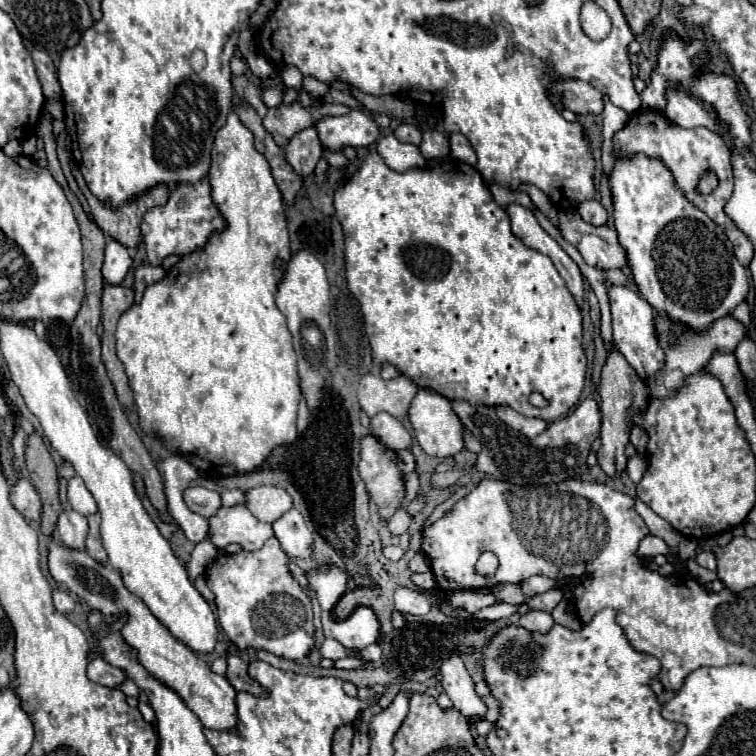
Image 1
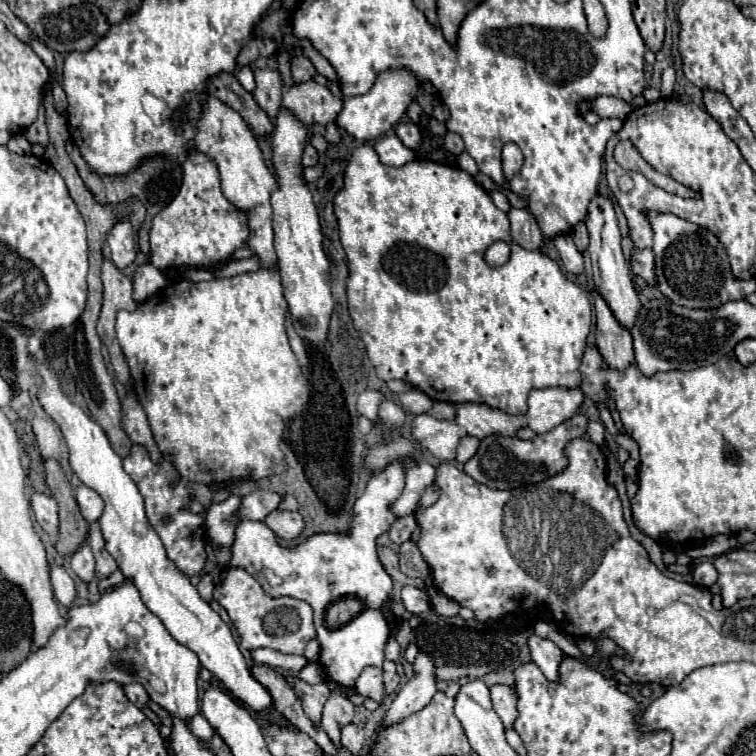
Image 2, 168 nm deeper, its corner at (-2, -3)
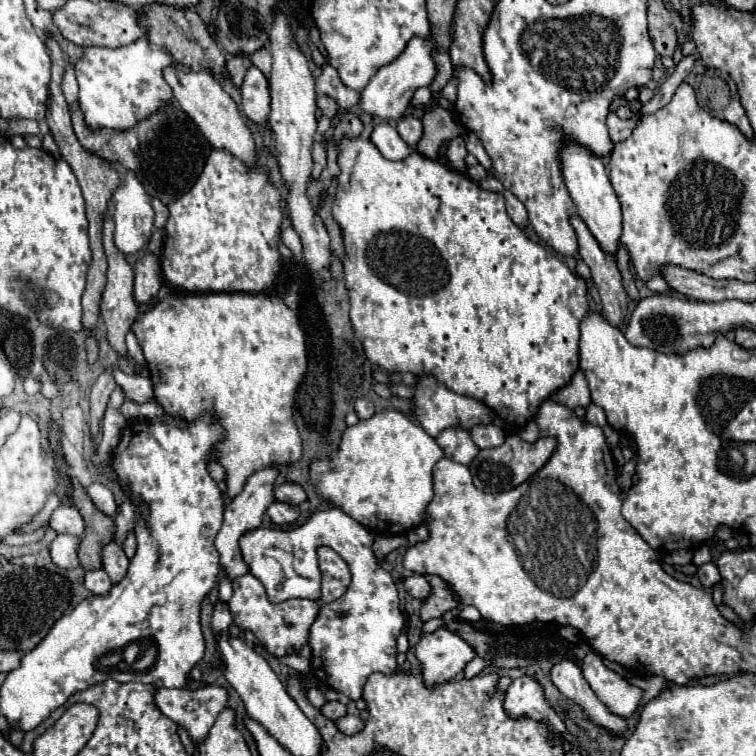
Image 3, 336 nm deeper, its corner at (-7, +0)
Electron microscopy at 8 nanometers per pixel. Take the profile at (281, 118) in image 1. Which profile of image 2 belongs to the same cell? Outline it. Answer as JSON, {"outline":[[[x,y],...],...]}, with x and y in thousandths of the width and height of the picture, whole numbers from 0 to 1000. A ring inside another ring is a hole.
{"outline":[[[407,106],[399,111],[386,114],[376,127],[373,135],[378,143],[389,143],[394,153],[399,153],[399,161],[405,167],[413,167],[415,161],[421,164],[434,164],[442,161],[452,146],[452,130],[442,127],[437,116]]]}

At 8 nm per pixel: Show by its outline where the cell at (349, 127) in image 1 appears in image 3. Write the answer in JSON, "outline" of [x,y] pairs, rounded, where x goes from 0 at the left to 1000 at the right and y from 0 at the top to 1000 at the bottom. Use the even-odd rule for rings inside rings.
{"outline":[[[546,49],[538,57],[536,67],[522,81],[517,81],[515,86],[507,86],[496,97],[496,102],[488,107],[488,112],[478,120],[478,134],[475,134],[478,147],[491,152],[491,155],[504,155],[512,160],[528,157],[536,149],[536,144],[541,142],[549,118],[565,115],[575,102],[575,81],[570,78],[570,67],[573,67],[570,52],[562,54],[554,49]]]}

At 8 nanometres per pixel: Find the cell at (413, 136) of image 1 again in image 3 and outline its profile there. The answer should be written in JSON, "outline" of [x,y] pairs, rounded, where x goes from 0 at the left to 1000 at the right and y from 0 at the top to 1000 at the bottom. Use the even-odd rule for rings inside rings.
{"outline":[[[533,155],[525,160],[525,173],[530,179],[530,184],[544,194],[549,197],[549,192],[554,189],[557,179],[560,179],[560,164],[557,157],[549,157],[549,155]]]}

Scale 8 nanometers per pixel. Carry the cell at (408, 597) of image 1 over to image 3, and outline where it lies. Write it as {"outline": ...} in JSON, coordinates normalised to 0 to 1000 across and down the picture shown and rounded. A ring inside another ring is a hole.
{"outline":[[[544,761],[544,763],[538,763],[536,769],[533,769],[533,774],[536,774],[536,782],[544,787],[544,790],[549,790],[549,792],[565,792],[567,790],[567,784],[570,784],[570,774],[565,771],[565,766],[560,763],[560,761]]]}

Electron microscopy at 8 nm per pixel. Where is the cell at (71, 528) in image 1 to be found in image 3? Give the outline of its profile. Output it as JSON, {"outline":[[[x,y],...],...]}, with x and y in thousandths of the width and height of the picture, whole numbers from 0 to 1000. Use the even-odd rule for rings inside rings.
{"outline":[[[136,753],[112,755],[112,776],[126,787],[139,787],[147,779],[147,769]]]}

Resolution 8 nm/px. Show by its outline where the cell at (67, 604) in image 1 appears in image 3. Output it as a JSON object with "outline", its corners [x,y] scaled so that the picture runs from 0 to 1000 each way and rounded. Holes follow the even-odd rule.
{"outline":[[[75,708],[67,718],[67,742],[81,753],[102,753],[104,742],[99,734],[102,710],[97,708]]]}

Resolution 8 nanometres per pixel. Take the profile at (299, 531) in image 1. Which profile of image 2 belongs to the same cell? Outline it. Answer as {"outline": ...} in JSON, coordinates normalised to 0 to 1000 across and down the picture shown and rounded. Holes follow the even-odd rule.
{"outline":[[[362,675],[360,680],[354,680],[354,685],[349,688],[354,693],[354,698],[376,712],[376,714],[389,714],[399,701],[402,701],[402,688],[394,677],[381,677],[381,675]]]}

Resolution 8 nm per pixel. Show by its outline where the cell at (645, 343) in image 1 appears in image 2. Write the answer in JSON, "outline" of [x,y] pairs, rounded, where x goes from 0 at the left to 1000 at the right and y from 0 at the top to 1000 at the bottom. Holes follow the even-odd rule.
{"outline":[[[788,257],[780,265],[778,286],[775,286],[775,302],[778,302],[778,310],[780,310],[778,333],[780,333],[780,341],[783,341],[783,360],[786,360],[788,384],[804,399],[812,418],[817,421],[817,426],[825,434],[836,434],[839,418],[844,415],[844,407],[847,407],[847,397],[844,397],[844,389],[841,389],[836,368],[833,368],[833,354],[831,354],[828,341],[823,336],[823,325],[820,325],[823,312],[820,312],[820,304],[817,304],[815,280],[812,280],[812,270],[810,270],[807,262]]]}

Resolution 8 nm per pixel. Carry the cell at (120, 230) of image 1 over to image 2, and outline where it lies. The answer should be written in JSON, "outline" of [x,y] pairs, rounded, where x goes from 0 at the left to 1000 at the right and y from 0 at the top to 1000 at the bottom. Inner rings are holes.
{"outline":[[[95,185],[90,188],[87,196],[90,196],[90,204],[93,204],[93,209],[98,212],[98,217],[101,217],[101,222],[103,222],[103,228],[106,228],[111,243],[124,254],[127,265],[135,265],[135,267],[164,267],[164,265],[169,265],[172,259],[180,259],[180,262],[185,262],[185,265],[190,267],[196,283],[193,283],[190,299],[185,302],[185,331],[188,331],[190,336],[196,336],[196,328],[198,328],[196,310],[198,310],[201,288],[204,288],[217,272],[222,272],[222,270],[230,265],[230,259],[235,257],[238,243],[241,243],[241,217],[228,214],[225,206],[206,204],[206,206],[201,206],[201,209],[188,212],[188,214],[183,217],[183,222],[172,225],[169,230],[161,230],[161,233],[130,233],[130,230],[122,228],[122,222],[119,222],[119,220],[114,217],[114,212],[106,206],[106,198],[101,196],[101,190],[98,190]]]}

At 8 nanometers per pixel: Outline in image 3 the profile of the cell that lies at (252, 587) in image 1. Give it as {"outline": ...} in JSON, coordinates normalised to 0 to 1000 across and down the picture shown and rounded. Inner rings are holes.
{"outline":[[[324,758],[308,769],[308,790],[303,792],[303,806],[308,813],[308,821],[319,829],[332,835],[353,864],[364,869],[377,869],[385,864],[396,864],[401,853],[409,848],[409,829],[414,827],[417,816],[422,813],[422,806],[427,795],[411,795],[411,792],[382,792],[374,798],[356,798],[351,787],[351,776],[340,763],[332,758]]]}

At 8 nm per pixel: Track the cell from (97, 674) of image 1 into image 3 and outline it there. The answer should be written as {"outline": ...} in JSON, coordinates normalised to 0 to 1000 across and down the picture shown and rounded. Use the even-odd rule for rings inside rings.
{"outline":[[[287,906],[266,911],[208,911],[202,922],[213,943],[245,962],[258,983],[266,983],[284,948],[298,938],[300,914]]]}

